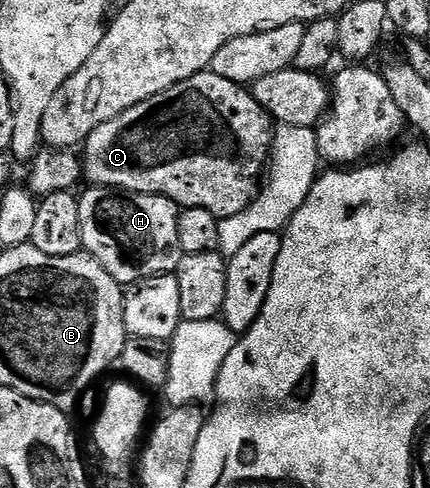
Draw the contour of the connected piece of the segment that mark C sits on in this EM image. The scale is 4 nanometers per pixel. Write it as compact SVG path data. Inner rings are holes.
M203 71L176 83L172 87L168 87L168 91L160 91L160 95L152 95L152 99L144 99L140 103L136 103L136 107L128 107L128 111L116 115L116 119L108 119L108 123L100 123L100 127L96 127L96 131L92 131L92 135L86 137L84 148L81 150L81 152L83 151L83 153L80 153L82 177L85 180L90 180L89 184L94 187L105 187L111 191L125 191L127 194L156 193L163 197L171 197L180 207L207 209L215 217L225 219L235 217L254 200L260 188L260 178L268 165L271 140L271 118L254 102L252 97L243 89L243 86L215 73Z

